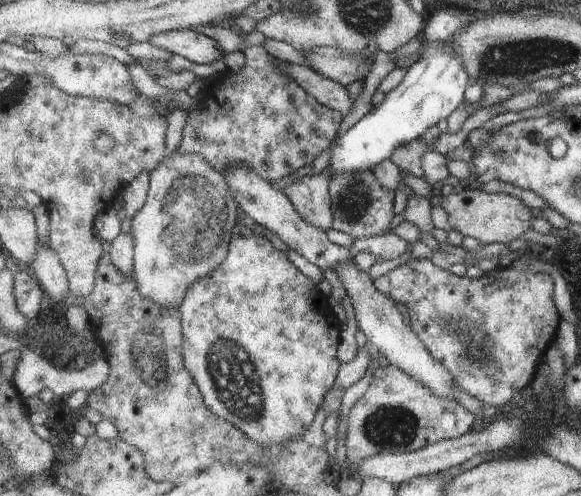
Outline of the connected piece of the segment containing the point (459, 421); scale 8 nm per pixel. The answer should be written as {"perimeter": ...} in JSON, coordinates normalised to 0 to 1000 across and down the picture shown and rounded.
{"perimeter":[[[685,736],[654,738],[628,796],[602,833],[596,899],[601,942],[664,911],[714,911],[738,897],[812,873],[823,841],[778,802],[757,800],[737,774],[709,760]]]}

